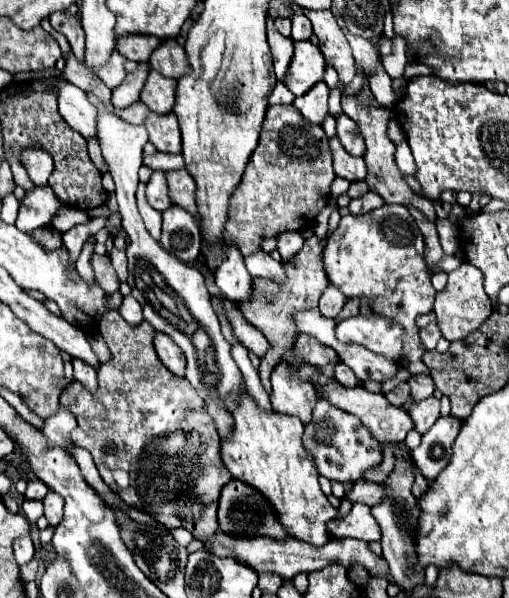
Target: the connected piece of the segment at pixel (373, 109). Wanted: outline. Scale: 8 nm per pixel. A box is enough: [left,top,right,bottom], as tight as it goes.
[341,90,435,222]

